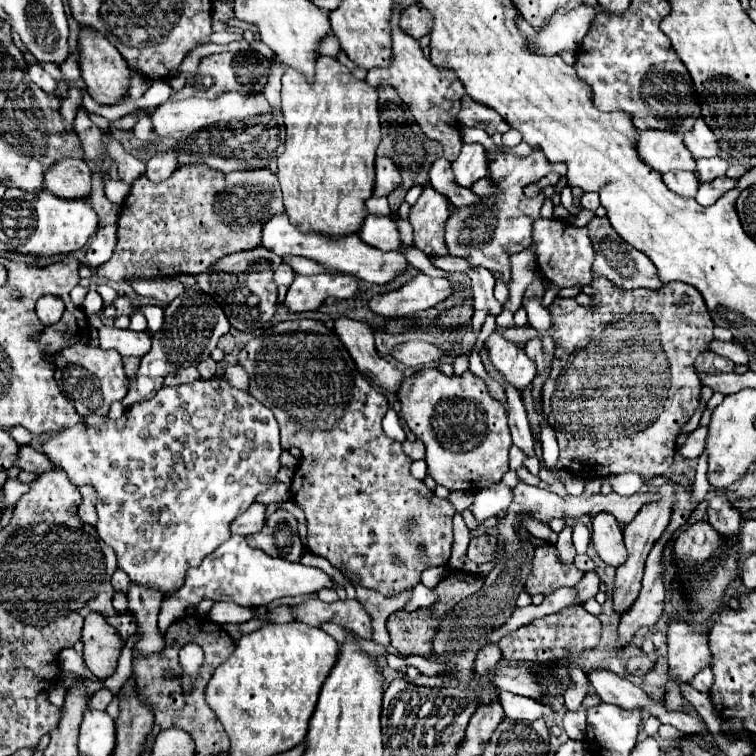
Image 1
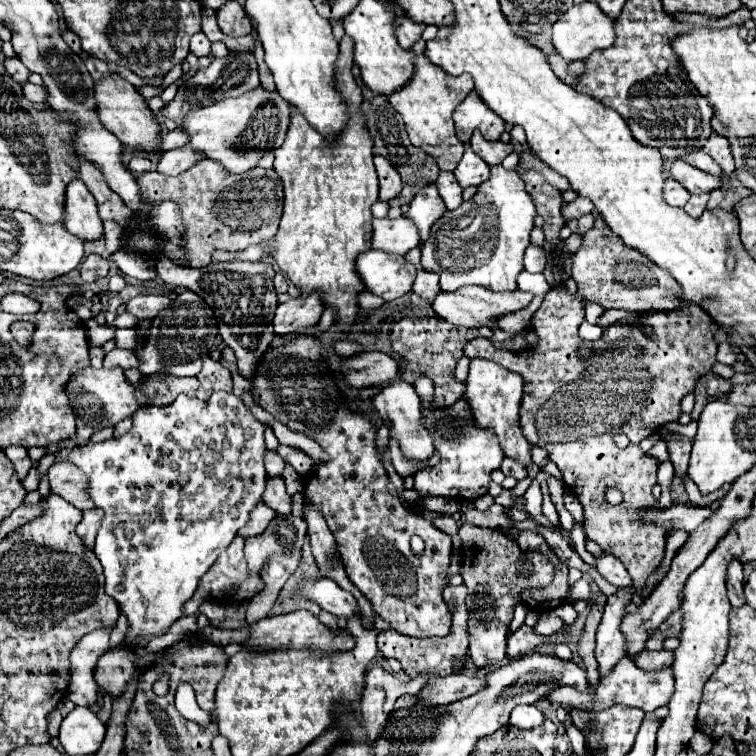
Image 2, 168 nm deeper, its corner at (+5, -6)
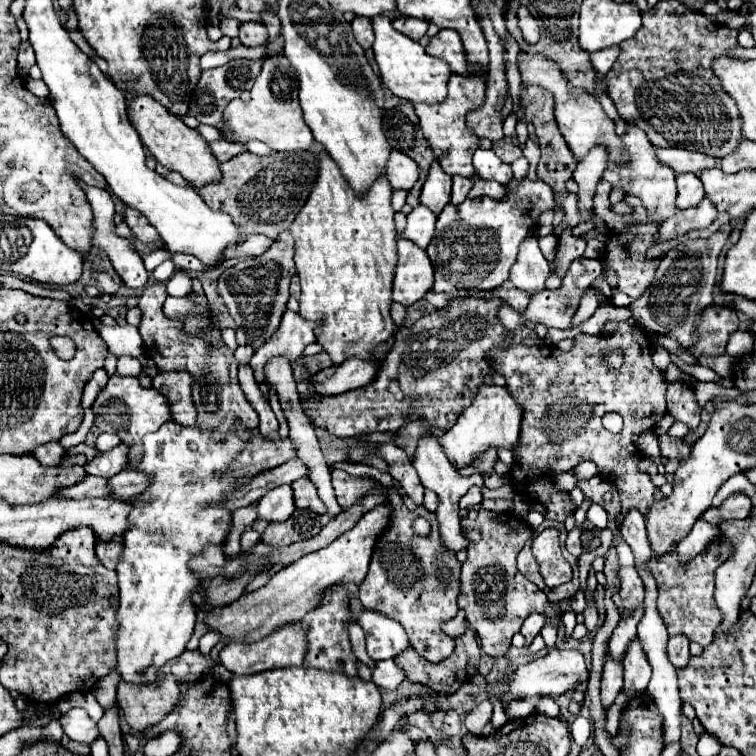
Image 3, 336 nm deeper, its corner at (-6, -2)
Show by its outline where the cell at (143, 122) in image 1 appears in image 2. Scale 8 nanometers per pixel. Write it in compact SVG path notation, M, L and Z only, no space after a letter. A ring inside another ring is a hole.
M172 130L166 134L164 142L162 142L162 150L172 150L172 148L178 148L178 146L184 146L188 142L188 134L184 134L182 130Z

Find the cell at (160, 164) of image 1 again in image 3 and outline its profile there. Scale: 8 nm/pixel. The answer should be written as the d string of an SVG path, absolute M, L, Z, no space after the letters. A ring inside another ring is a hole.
M215 140L215 142L209 142L207 144L209 146L209 150L211 150L211 154L219 160L219 162L225 162L225 160L229 160L229 158L233 158L235 154L241 154L241 152L245 152L245 148L241 146L241 144L231 144L231 142L227 142L227 140Z

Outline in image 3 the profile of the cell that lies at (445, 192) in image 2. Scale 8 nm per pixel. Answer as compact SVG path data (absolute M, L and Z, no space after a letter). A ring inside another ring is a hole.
M453 176L453 194L451 194L451 204L455 204L455 206L461 204L461 202L467 198L471 186L473 186L473 180L471 180L471 178Z

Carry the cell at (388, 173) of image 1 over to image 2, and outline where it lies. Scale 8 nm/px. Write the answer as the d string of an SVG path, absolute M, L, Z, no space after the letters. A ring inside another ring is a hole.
M374 156L374 164L376 164L378 178L380 178L380 200L396 198L402 190L400 174L384 156Z

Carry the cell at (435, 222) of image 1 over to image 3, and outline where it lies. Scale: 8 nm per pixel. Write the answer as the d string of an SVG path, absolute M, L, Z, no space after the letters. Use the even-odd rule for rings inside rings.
M435 162L421 190L421 204L431 208L431 212L435 212L437 216L449 202L451 202L451 176L443 172L439 162Z

